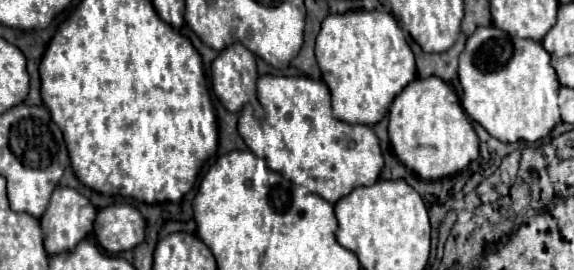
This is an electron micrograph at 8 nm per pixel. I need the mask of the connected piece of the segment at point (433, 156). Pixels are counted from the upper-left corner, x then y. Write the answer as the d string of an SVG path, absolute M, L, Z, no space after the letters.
M416 78L402 90L388 112L388 136L396 158L424 180L440 180L464 170L478 158L478 136L456 92L440 78Z

